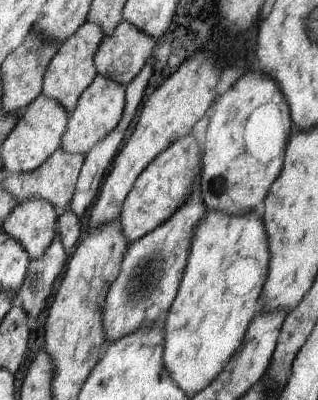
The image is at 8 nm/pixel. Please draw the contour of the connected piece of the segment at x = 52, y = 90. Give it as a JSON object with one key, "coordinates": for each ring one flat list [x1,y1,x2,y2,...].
{"coordinates":[[91,21,84,22,78,31,74,32,74,35,59,44,58,53,54,55,46,68,42,94,55,99,67,111,68,115,74,111,78,98,98,74,93,59,104,36,105,33,99,25]]}

